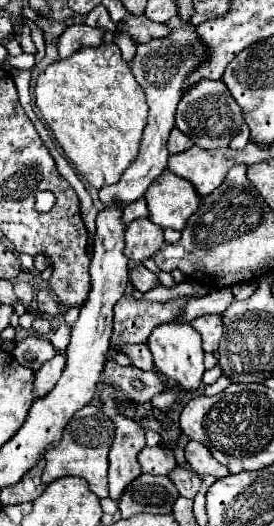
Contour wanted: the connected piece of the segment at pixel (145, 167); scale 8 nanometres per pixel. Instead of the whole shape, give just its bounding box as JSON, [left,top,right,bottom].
[99,29,207,207]

